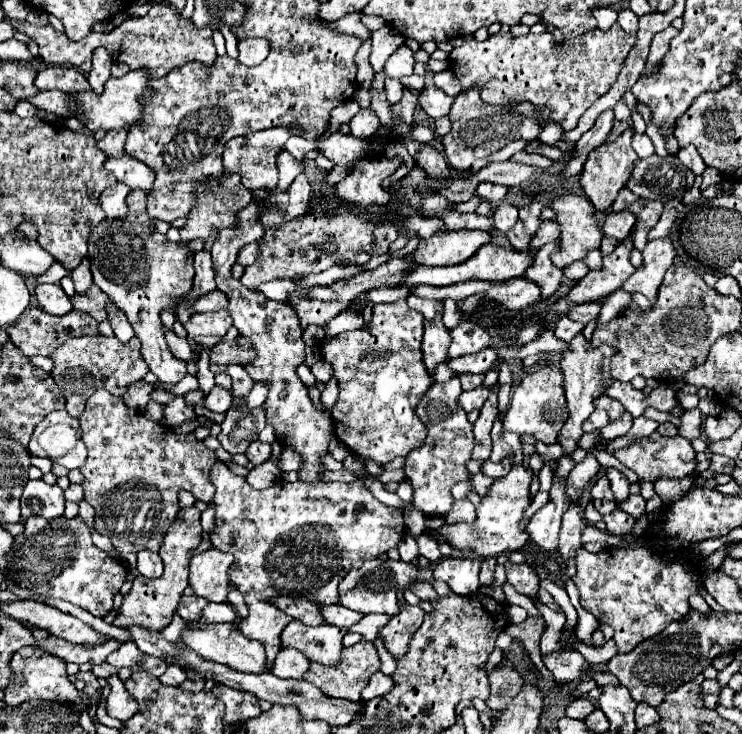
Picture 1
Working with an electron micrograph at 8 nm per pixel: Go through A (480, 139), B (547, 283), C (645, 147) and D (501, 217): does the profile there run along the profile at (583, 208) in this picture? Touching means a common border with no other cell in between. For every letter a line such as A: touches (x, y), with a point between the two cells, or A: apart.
A: apart
B: touches (556, 252)
C: apart
D: apart

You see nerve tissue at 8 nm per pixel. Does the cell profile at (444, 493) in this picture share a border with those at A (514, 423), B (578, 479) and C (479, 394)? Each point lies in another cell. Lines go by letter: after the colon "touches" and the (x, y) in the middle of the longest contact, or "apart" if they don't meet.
A: apart
B: apart
C: touches (459, 404)

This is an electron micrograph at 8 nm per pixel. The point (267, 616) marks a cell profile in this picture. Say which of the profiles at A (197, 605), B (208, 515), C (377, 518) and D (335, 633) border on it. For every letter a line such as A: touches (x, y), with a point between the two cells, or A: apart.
A: apart
B: apart
C: touches (256, 596)
D: touches (280, 633)

